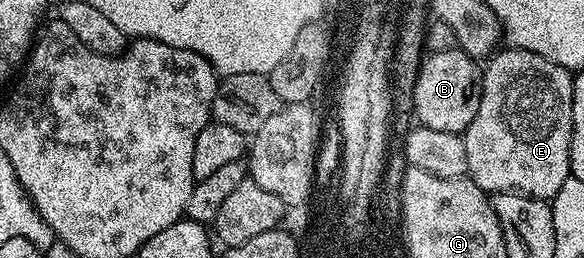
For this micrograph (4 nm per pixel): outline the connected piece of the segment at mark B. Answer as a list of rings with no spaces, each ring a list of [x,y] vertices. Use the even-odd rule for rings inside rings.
[[[457,47],[428,53],[420,65],[418,83],[412,96],[417,122],[434,131],[450,131],[463,135],[470,127],[474,115],[478,115],[481,80],[482,69],[477,58],[470,56],[463,49]]]

